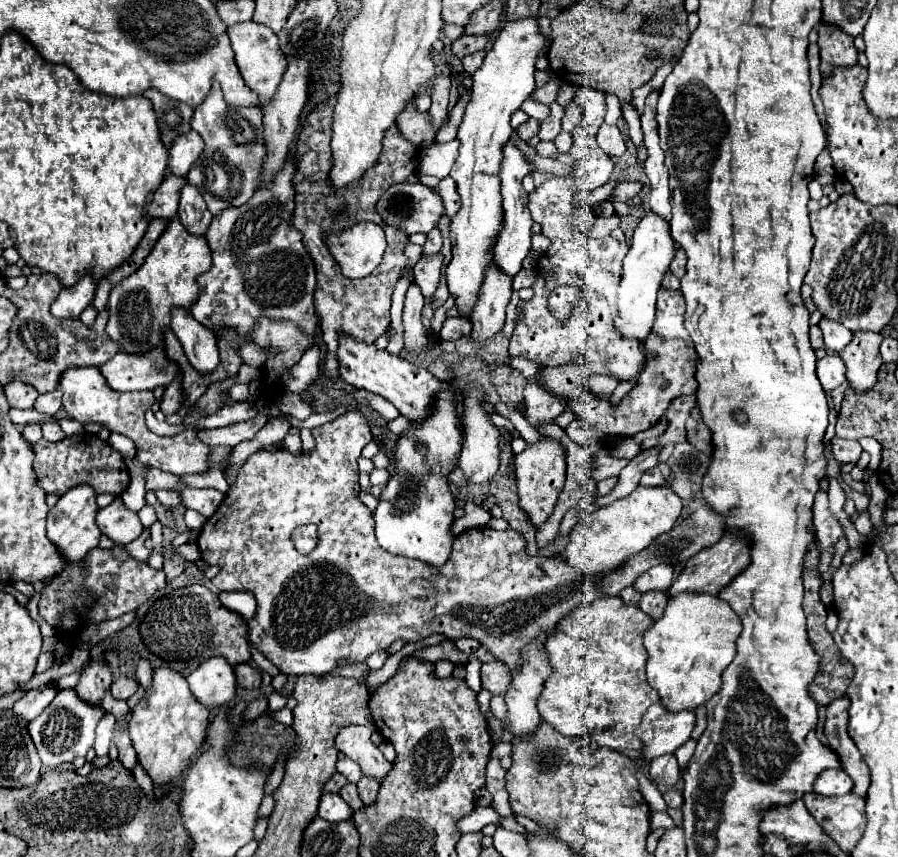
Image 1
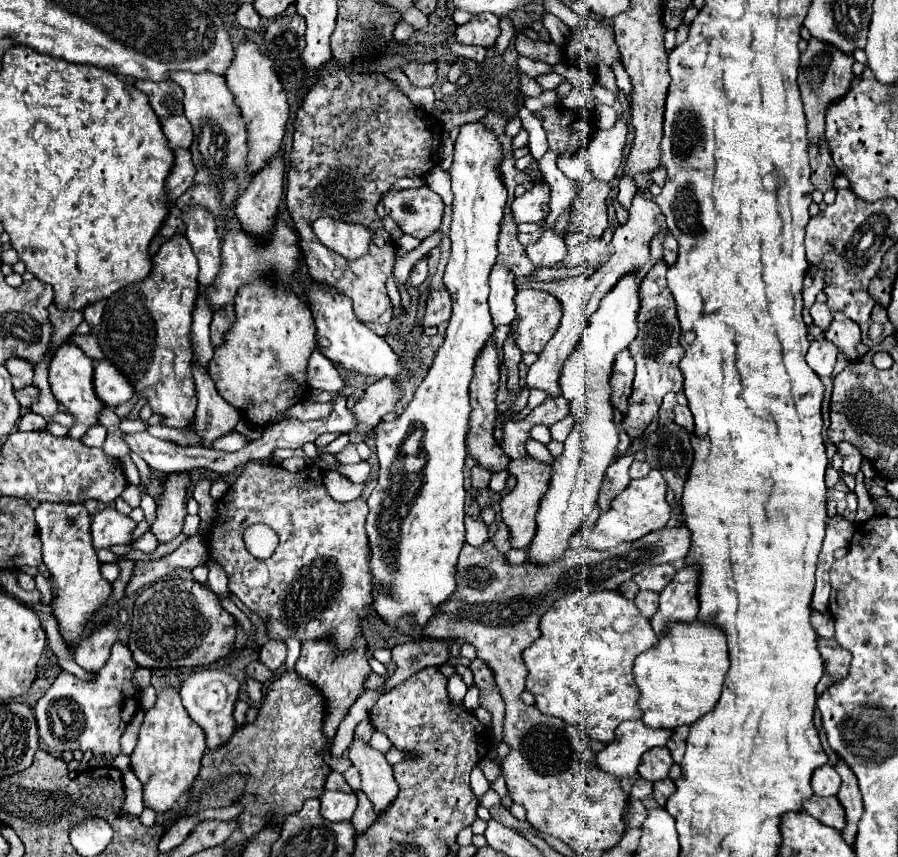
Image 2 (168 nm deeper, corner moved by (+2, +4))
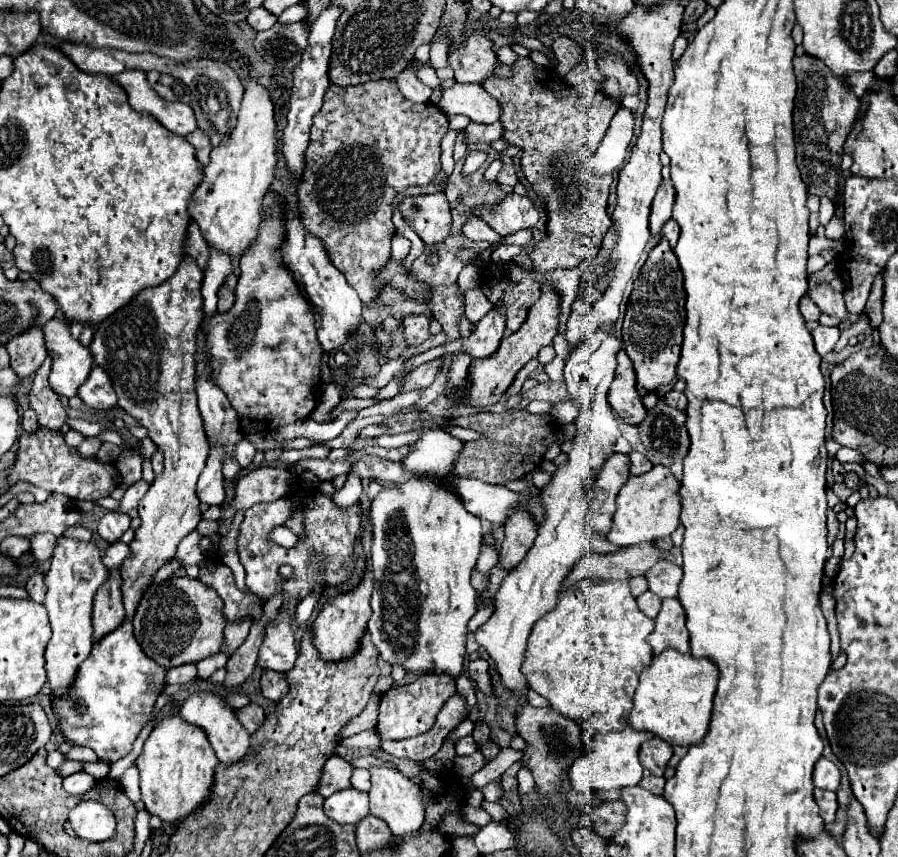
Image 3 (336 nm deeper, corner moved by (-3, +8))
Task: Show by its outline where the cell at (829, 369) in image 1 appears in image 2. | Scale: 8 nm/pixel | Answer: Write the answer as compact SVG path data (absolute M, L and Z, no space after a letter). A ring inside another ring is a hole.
M823 338L813 340L813 344L807 352L807 364L815 370L817 376L821 376L821 378L833 376L835 360L837 360L837 348L829 340L823 340Z

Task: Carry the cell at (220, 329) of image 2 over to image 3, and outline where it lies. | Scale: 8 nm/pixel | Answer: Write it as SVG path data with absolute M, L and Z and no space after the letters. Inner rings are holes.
M230 274L226 280L224 280L224 284L220 286L220 290L218 290L218 310L220 312L226 312L226 310L230 310L232 308L232 304L234 304L234 286L236 286L236 274Z

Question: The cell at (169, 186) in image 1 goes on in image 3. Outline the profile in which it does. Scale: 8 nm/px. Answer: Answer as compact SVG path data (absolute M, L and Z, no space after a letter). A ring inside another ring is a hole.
M196 128L194 132L190 132L190 134L186 136L186 140L196 148L196 158L200 160L200 164L206 166L206 164L208 164L208 154L210 154L210 150L212 150L210 138L208 138L200 128Z

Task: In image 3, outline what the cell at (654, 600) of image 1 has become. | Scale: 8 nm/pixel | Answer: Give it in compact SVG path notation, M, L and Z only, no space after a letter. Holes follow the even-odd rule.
M646 590L642 596L638 596L638 608L640 608L648 618L656 618L660 606L662 606L662 600L660 600L656 594L652 594L650 590Z

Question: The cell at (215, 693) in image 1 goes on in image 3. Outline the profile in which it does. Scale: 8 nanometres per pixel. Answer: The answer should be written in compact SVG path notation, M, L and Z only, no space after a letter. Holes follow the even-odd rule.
M210 692L192 694L180 706L180 716L188 724L200 726L206 732L208 742L214 748L214 752L216 752L216 756L218 756L218 760L222 764L236 764L236 762L240 762L244 758L244 754L248 752L248 748L250 748L250 734L242 728L242 724L238 722L238 718L234 716L234 710L218 694L210 694Z

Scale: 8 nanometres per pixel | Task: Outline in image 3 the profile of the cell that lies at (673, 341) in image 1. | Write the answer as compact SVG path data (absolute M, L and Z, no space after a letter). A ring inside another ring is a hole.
M660 238L660 242L650 250L648 260L634 282L632 294L626 302L626 316L622 324L624 350L634 364L640 396L656 390L662 384L670 384L676 376L682 346L682 330L686 320L684 302L686 292L678 258L670 248L668 240Z

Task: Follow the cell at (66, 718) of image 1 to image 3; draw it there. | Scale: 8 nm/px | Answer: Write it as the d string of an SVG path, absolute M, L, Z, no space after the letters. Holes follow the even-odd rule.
M124 620L94 644L92 656L80 666L76 688L66 700L54 704L56 726L70 742L92 748L104 762L116 762L132 750L140 730L152 720L156 700L164 690L166 672L142 652L132 634L132 624Z

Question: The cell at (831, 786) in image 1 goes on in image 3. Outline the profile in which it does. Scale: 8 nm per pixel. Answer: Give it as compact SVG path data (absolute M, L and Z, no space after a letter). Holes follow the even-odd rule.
M820 758L814 764L814 772L812 772L812 782L816 788L824 788L824 790L836 790L840 786L840 770L834 762Z

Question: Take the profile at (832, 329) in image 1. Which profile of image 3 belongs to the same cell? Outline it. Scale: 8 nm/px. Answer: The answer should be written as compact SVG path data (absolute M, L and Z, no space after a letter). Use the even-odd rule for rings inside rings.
M804 296L804 298L800 300L800 314L804 316L806 322L812 322L812 320L818 320L820 308L816 308L816 304L814 304L808 296Z

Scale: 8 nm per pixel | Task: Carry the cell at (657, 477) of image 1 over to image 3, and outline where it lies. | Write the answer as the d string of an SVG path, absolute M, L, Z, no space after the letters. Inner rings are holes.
M632 450L632 452L626 454L626 456L628 456L628 460L630 460L630 474L644 474L644 472L648 472L648 470L652 468L650 460L648 460L644 454L636 452L636 450Z

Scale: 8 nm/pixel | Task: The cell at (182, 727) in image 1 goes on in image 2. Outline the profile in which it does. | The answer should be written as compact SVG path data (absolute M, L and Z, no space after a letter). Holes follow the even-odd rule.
M163 688L157 694L155 706L145 712L139 740L131 756L131 768L143 782L145 806L153 808L155 812L167 812L177 802L177 798L195 782L205 750L207 746L203 730L187 716L179 700L179 688Z

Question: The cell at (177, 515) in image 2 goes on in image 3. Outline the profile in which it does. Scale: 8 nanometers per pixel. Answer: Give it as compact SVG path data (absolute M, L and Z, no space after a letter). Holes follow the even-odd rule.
M184 256L180 268L176 270L174 278L168 278L156 288L142 290L128 306L114 312L108 320L100 322L94 332L94 340L88 346L94 364L100 366L108 378L112 380L112 388L118 396L118 406L128 412L132 418L140 420L140 424L148 430L150 440L156 444L156 448L164 454L164 472L158 474L150 486L150 490L144 494L144 498L138 504L140 514L140 528L136 530L136 538L130 542L130 558L122 562L122 598L126 608L126 620L130 620L142 600L144 590L152 584L154 574L168 564L176 556L176 548L180 540L190 534L200 518L200 502L196 500L196 482L200 472L204 470L210 444L204 432L204 422L198 410L196 402L196 334L202 324L204 312L202 312L202 276L204 272L198 268L198 264Z

